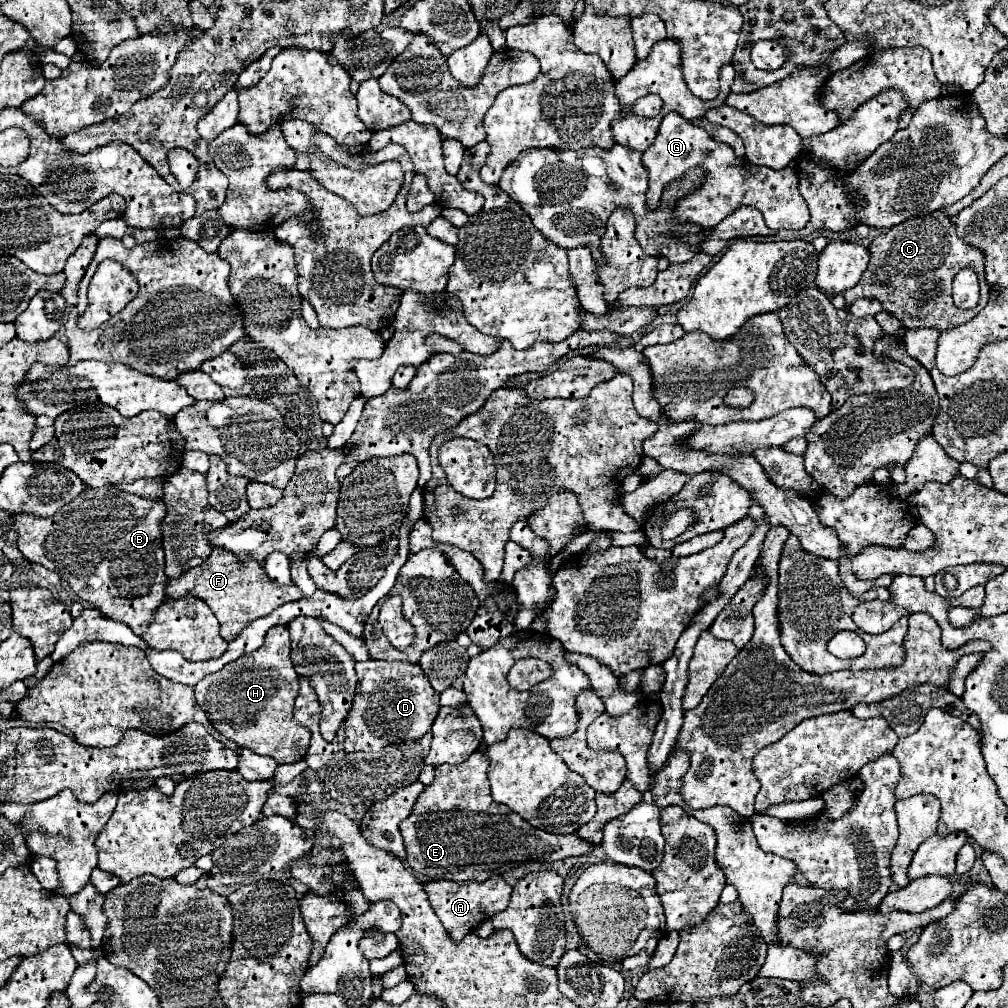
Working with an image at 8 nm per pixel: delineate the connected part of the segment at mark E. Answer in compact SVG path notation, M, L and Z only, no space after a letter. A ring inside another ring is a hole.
M476 750L462 764L436 766L436 778L418 796L412 814L400 822L400 832L406 848L406 864L420 872L430 874L432 880L446 878L454 882L478 880L484 882L494 874L504 874L518 862L546 860L554 862L566 856L588 854L592 846L580 842L576 834L548 834L532 828L508 806L496 804L490 796L486 778L488 758Z

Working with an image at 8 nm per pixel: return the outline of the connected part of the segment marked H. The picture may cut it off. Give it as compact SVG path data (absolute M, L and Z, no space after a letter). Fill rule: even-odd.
M272 626L260 650L240 656L222 670L208 674L194 686L194 694L212 726L238 746L246 746L262 756L272 756L278 764L292 764L306 756L310 732L292 722L298 674L290 660L290 634L286 626Z

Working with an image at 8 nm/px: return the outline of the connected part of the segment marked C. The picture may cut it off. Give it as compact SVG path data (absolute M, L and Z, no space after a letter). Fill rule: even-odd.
M936 210L922 218L910 218L894 228L890 228L886 234L880 234L870 244L870 264L864 270L860 282L856 288L850 288L844 292L846 298L846 310L850 304L858 298L876 298L882 302L884 310L894 314L904 328L938 328L946 330L952 326L958 326L962 322L968 322L968 318L974 318L980 312L980 306L988 302L990 286L984 278L984 256L980 256L980 250L974 246L968 246L958 234L956 224L952 218L948 218L946 210ZM962 266L974 266L978 280L980 280L980 300L976 308L962 310L952 300L952 278ZM884 270L886 282L876 284L872 276ZM926 282L936 282L938 288L934 292L928 292L922 296L922 288Z

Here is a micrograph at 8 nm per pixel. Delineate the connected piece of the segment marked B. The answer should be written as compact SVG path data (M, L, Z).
M112 486L88 488L68 506L60 508L50 518L16 514L16 526L20 532L18 548L30 562L38 562L48 570L56 570L62 580L74 590L78 598L96 606L104 616L120 620L132 628L134 634L142 636L148 630L158 606L162 604L166 574L164 574L164 552L160 538L160 522L166 516L162 500L150 500L126 494Z

